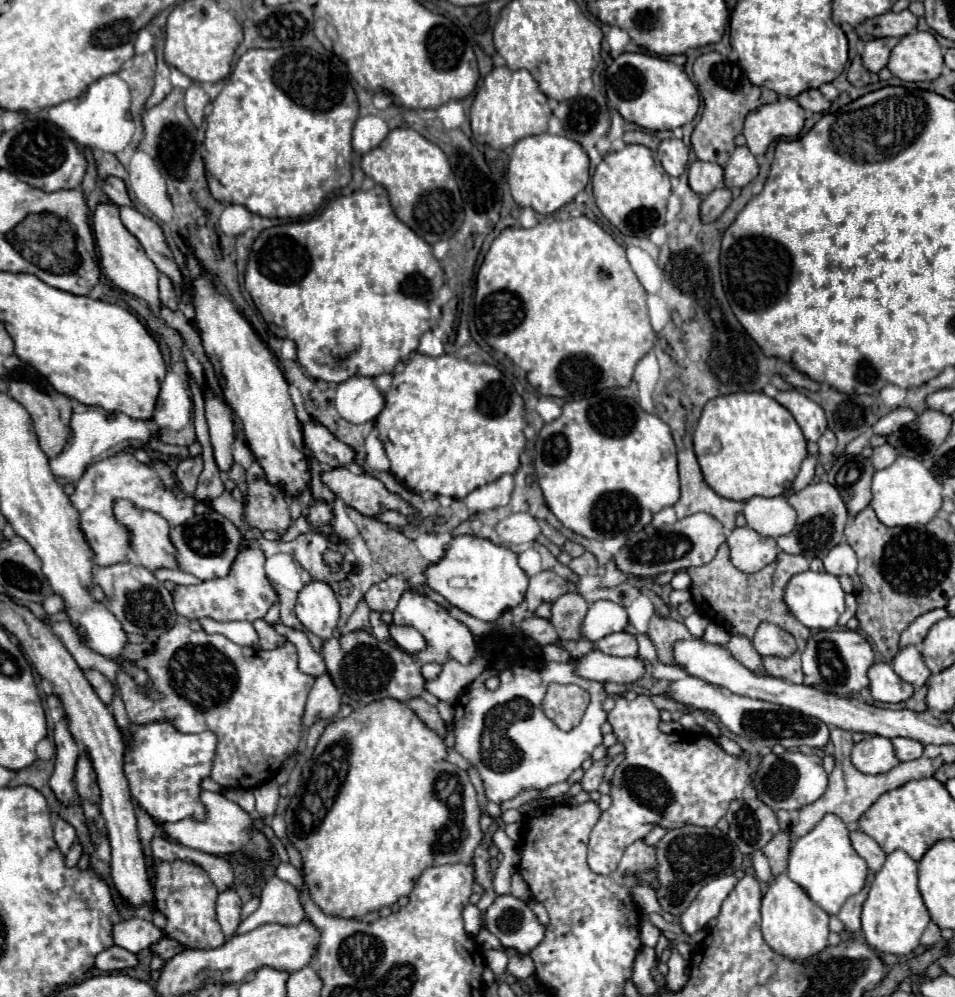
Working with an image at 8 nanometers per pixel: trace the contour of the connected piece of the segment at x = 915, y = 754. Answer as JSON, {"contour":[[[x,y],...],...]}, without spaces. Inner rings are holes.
{"contour":[[[892,738],[890,740],[894,750],[896,750],[896,758],[900,762],[908,762],[908,760],[914,760],[914,758],[920,758],[922,756],[922,750],[924,746],[916,740],[908,740],[908,738]]]}

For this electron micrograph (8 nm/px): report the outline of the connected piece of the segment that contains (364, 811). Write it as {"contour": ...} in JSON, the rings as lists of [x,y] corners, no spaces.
{"contour":[[[378,700],[376,704],[364,706],[360,712],[352,712],[348,718],[336,720],[328,724],[324,734],[320,736],[312,758],[308,760],[308,770],[304,770],[304,784],[300,784],[296,796],[292,796],[290,812],[286,812],[286,832],[288,842],[300,852],[302,856],[302,878],[308,888],[308,894],[312,902],[328,916],[340,916],[340,918],[356,918],[360,920],[368,912],[378,912],[384,906],[396,904],[402,896],[408,896],[418,880],[418,876],[432,866],[440,864],[454,864],[454,862],[470,862],[474,848],[482,840],[482,830],[478,826],[478,820],[482,816],[478,802],[476,802],[476,790],[470,784],[470,778],[464,770],[450,764],[446,760],[446,744],[444,740],[426,728],[426,724],[406,706],[398,700]]]}

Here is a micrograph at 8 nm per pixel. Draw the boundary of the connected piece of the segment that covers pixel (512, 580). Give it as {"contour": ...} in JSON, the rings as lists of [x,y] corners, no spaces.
{"contour":[[[456,536],[446,556],[426,570],[426,578],[434,592],[480,620],[498,620],[506,610],[524,600],[528,588],[526,572],[518,564],[518,554],[476,536]]]}

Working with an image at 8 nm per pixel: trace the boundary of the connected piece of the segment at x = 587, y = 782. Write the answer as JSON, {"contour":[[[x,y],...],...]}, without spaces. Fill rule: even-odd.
{"contour":[[[604,758],[604,760],[592,764],[592,768],[584,772],[584,778],[582,778],[582,790],[584,792],[598,790],[600,782],[602,782],[602,776],[604,776],[604,770],[606,770],[606,764],[608,764],[608,760]]]}

